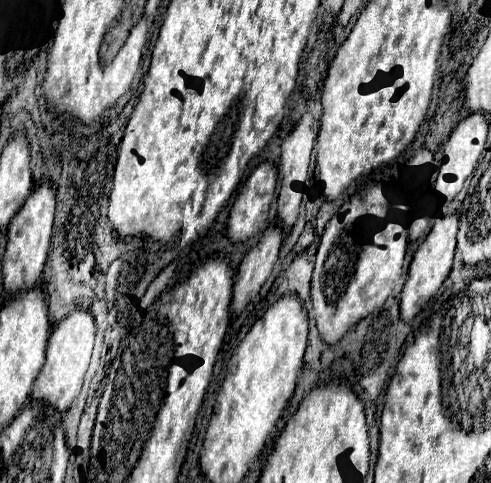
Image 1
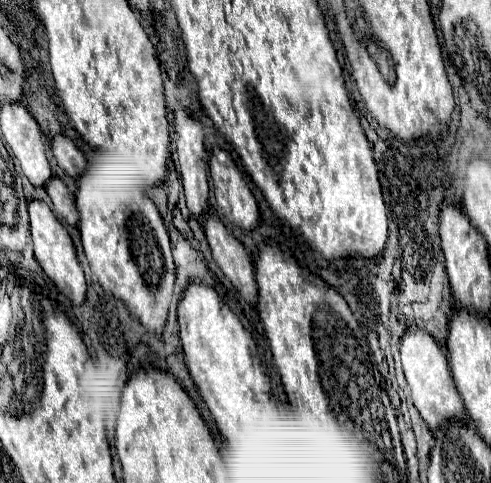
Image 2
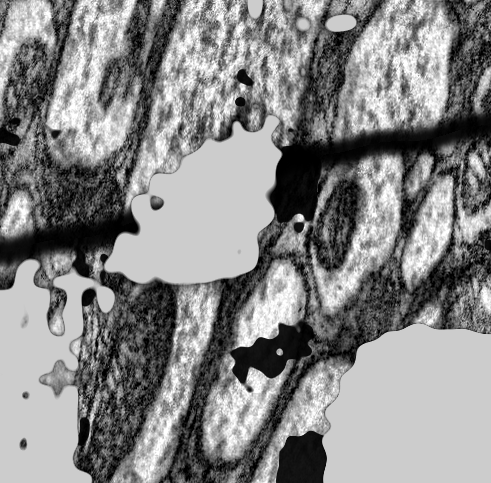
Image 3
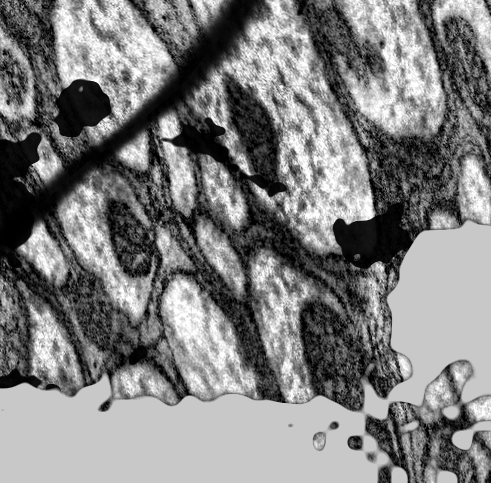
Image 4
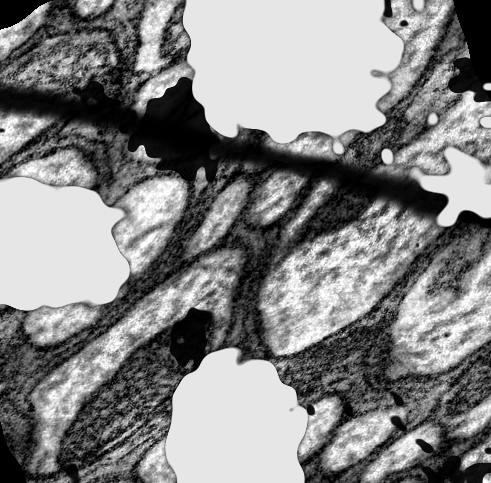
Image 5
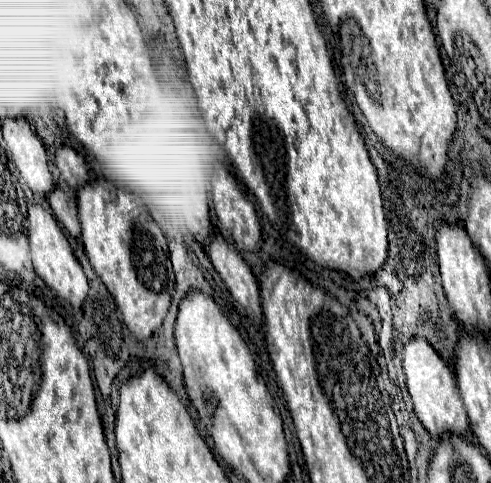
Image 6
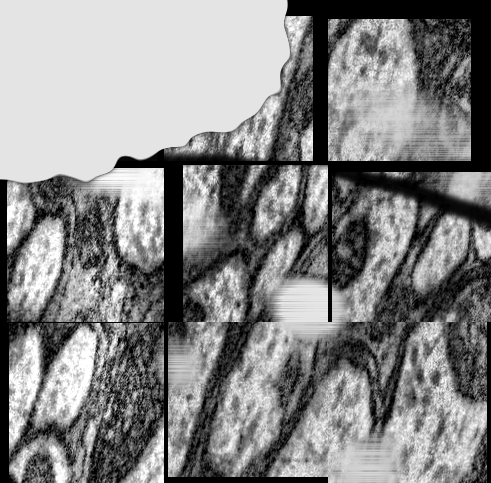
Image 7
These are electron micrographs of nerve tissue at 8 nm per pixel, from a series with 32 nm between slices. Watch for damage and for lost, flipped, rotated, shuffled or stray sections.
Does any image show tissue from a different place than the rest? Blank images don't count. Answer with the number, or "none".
none

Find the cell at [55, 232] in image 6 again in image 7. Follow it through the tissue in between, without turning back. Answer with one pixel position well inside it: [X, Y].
[447, 247]

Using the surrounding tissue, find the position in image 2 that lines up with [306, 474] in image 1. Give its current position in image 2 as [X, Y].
[179, 458]

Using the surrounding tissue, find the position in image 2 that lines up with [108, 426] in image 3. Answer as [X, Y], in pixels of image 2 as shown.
[378, 440]

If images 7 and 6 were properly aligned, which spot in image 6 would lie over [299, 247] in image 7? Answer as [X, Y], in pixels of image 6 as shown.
[213, 261]

